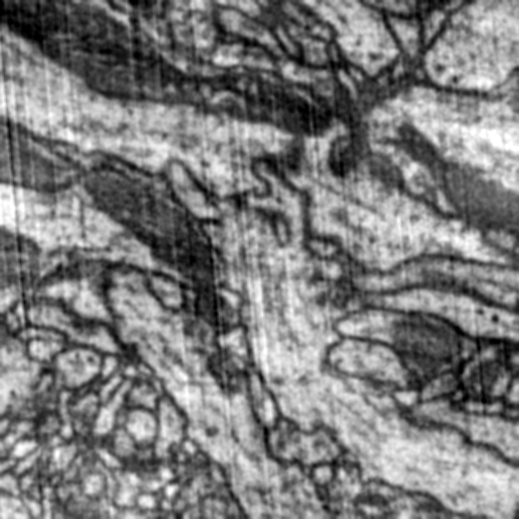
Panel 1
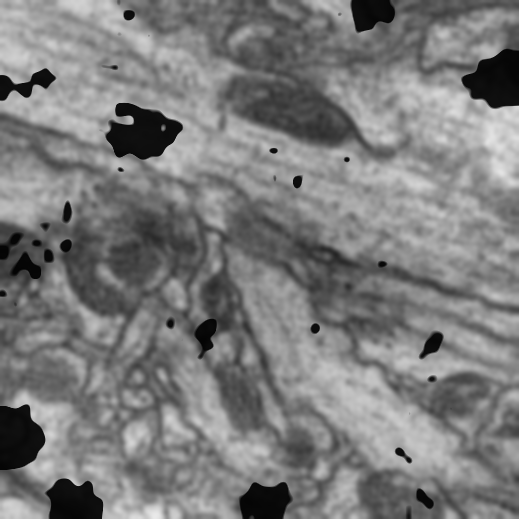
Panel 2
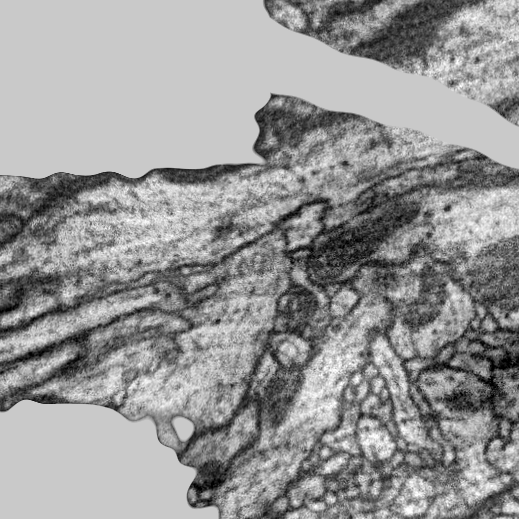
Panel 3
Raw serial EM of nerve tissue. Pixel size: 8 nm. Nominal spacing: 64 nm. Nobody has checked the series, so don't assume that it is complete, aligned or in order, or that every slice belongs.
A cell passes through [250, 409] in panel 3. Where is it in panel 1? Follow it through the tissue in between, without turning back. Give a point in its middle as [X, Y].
[289, 444]

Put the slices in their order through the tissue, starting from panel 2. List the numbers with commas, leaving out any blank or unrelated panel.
2, 3, 1

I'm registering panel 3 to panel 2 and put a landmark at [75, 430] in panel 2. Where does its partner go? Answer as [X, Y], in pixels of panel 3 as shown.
[437, 449]

